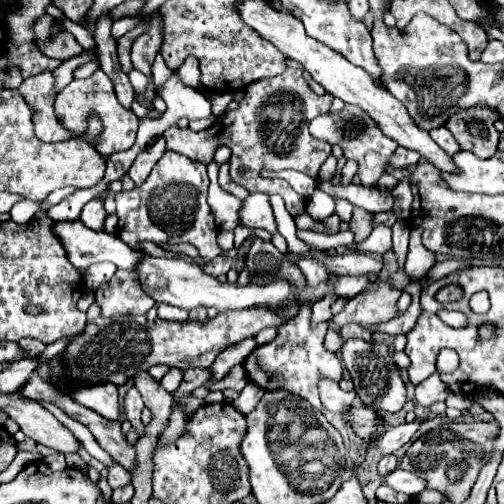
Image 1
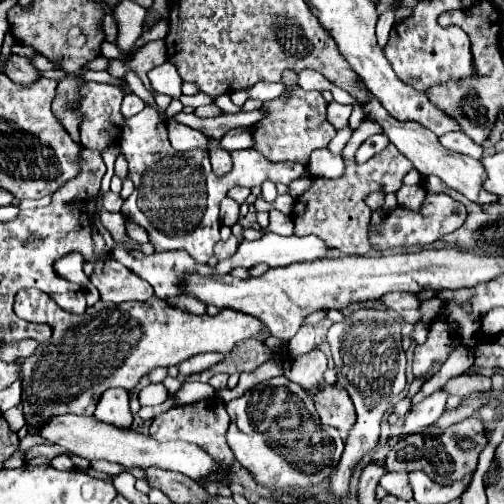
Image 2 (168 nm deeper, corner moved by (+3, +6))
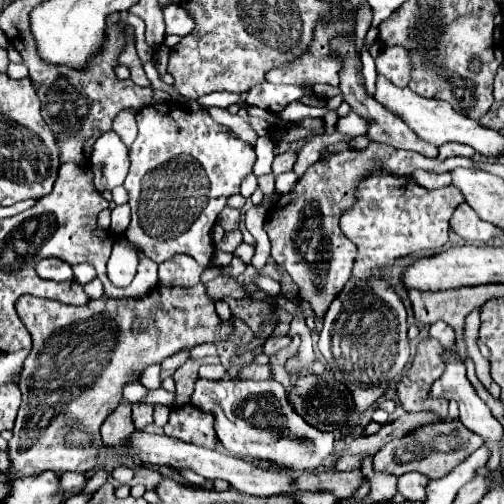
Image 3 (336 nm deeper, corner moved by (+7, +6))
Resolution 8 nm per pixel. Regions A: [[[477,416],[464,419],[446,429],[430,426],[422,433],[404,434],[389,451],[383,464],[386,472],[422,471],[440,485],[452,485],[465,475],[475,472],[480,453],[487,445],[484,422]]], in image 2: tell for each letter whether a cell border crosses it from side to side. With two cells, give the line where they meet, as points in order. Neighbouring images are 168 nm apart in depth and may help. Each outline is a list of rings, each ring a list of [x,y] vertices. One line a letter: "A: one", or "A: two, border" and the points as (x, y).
A: one

